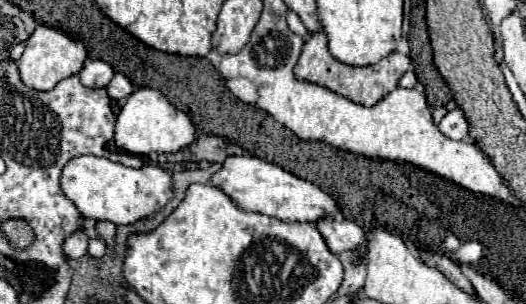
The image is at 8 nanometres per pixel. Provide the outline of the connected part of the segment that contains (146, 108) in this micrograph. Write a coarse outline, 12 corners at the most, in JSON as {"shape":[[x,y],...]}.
{"shape":[[141,87],[115,121],[133,155],[175,153],[195,141],[187,113]]}

